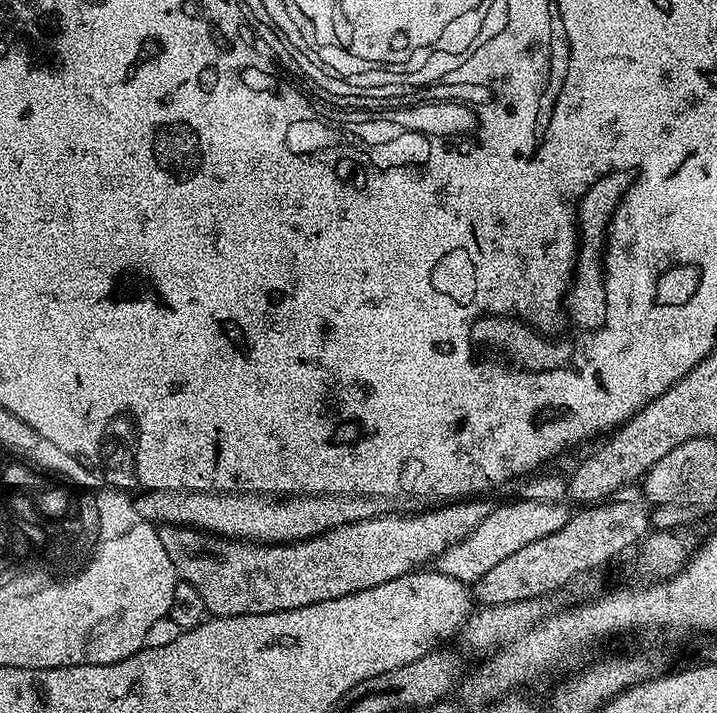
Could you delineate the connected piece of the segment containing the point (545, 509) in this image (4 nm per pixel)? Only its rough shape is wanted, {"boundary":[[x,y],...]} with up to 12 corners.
{"boundary":[[542,476],[491,509],[435,571],[475,584],[571,515],[567,481]]}

